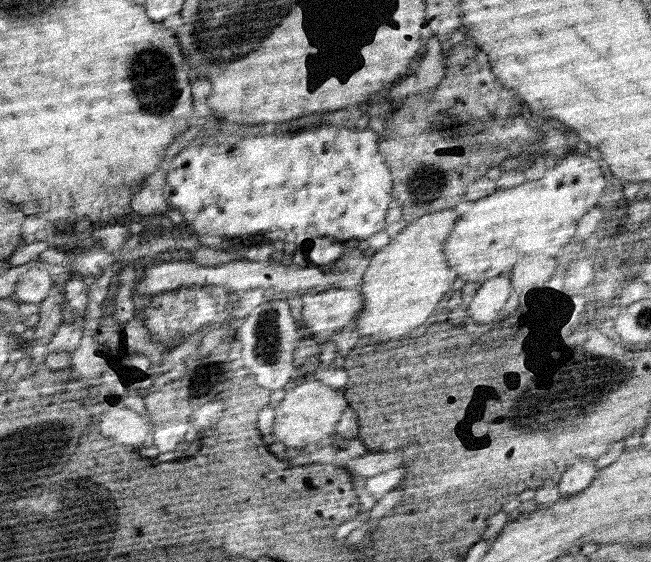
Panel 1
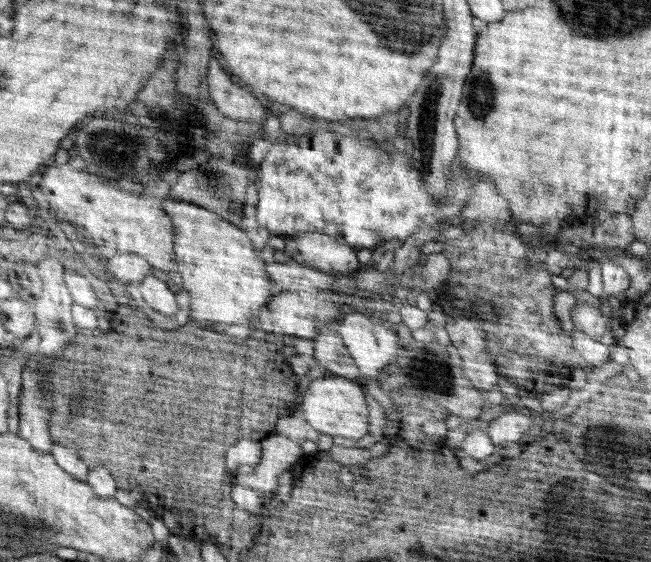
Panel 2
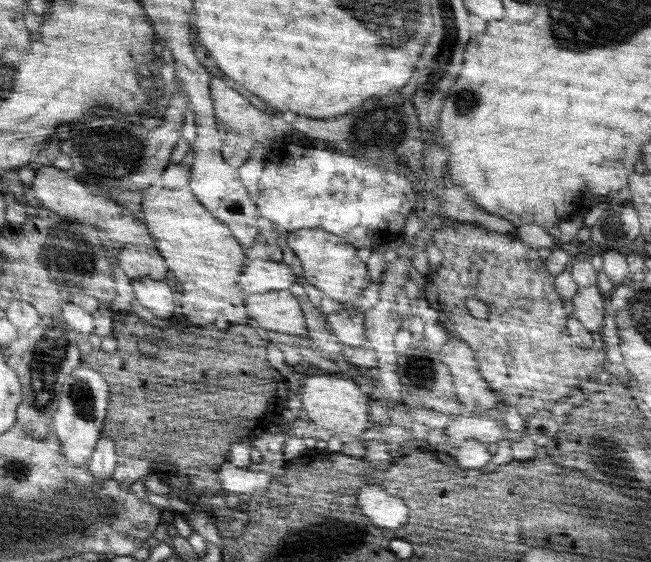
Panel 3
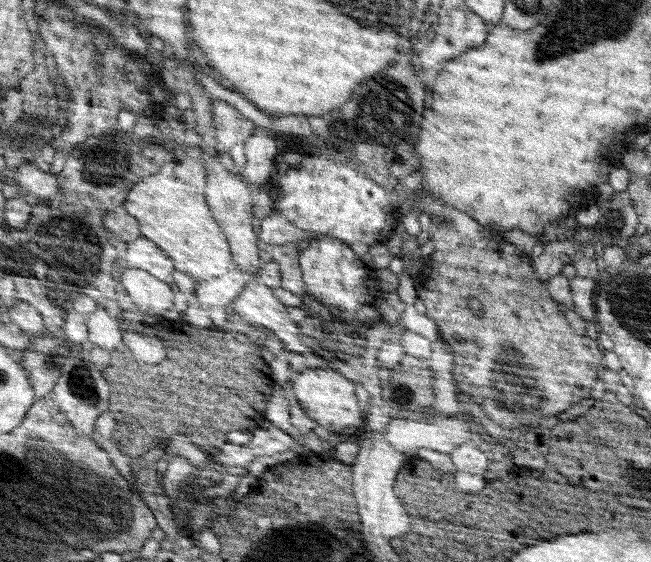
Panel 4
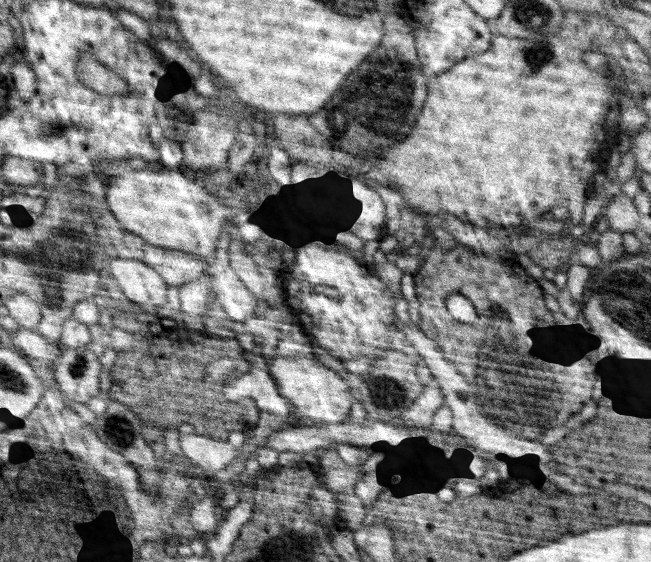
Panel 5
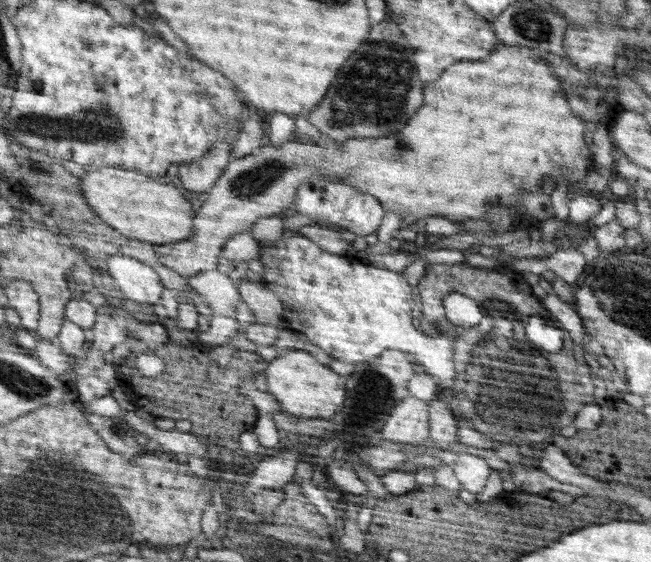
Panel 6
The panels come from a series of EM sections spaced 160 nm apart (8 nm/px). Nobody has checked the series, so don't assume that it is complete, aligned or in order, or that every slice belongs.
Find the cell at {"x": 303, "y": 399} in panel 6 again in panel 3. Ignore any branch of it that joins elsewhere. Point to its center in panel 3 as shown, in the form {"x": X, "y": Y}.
{"x": 334, "y": 403}

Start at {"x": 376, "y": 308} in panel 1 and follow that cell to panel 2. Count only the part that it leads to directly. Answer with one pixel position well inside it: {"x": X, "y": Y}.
{"x": 226, "y": 282}

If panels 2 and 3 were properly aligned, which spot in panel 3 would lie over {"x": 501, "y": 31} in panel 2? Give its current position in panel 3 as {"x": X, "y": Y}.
{"x": 501, "y": 31}

